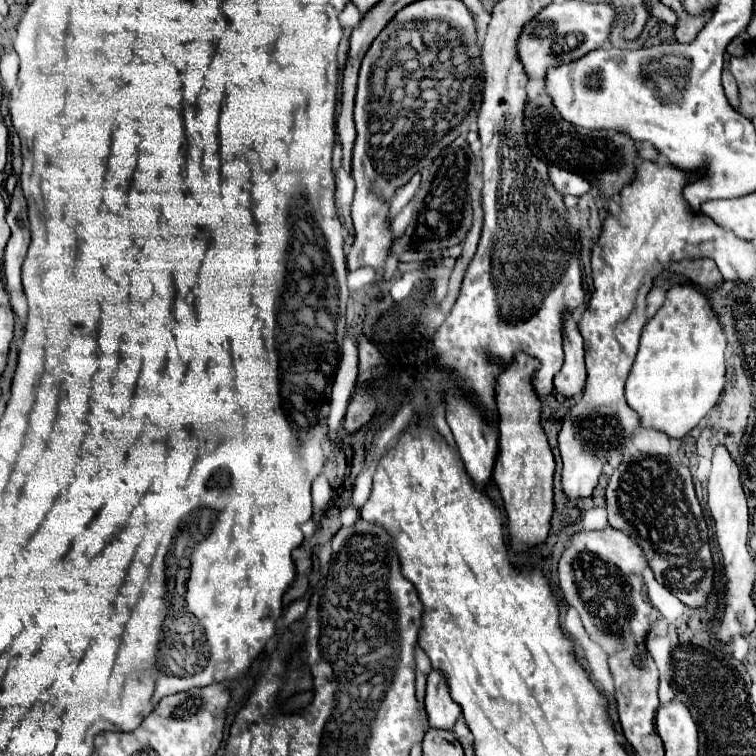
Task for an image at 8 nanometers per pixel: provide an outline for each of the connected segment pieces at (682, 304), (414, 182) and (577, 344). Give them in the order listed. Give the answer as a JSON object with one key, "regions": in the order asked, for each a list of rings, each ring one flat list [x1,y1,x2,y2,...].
{"regions":[[[693,285,669,289,663,307,641,333,641,345,625,385,627,403,639,413,641,427,661,431,671,439,681,439,713,409,725,385,725,361,719,361,719,345,723,351,725,335,705,295]],[[417,171,403,187,399,187,397,191,395,191,395,195,391,197,391,201,389,201,389,221,393,221,395,219,395,215,411,201,411,197,415,195,415,191,419,189,419,183,421,183,421,173]],[[565,315,563,329,563,349,565,363,555,375,555,391,565,399,579,397,585,387,585,363,583,363,583,337,579,335,577,325,571,315]]]}

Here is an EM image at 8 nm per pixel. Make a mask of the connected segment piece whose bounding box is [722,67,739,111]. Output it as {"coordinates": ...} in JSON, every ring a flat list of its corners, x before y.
{"coordinates":[[724,67,722,71,722,85,730,105,737,111,739,107,738,86,727,67]]}

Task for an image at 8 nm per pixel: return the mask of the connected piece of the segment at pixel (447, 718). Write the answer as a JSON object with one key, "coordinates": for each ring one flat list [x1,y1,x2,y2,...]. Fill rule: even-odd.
{"coordinates":[[433,669,427,677,425,707,427,707,431,727,451,729,455,725,455,721,461,717,461,707,457,707,457,703,453,703,451,695,449,695,449,687,445,683,445,675,441,675,441,671,437,671,437,669]]}

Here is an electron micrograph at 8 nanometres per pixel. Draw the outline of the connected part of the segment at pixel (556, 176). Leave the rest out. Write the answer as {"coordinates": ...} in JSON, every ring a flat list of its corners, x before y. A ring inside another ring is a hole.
{"coordinates":[[551,167,549,169,549,183,553,183,553,189,561,191,561,195,583,195,591,189,591,183,585,181,583,177,571,173,571,171,563,171,559,167]]}

